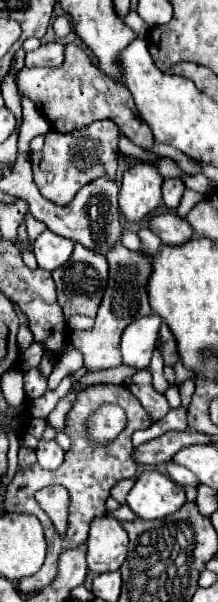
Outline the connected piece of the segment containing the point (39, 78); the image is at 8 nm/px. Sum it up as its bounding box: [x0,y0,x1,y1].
[17,45,155,149]

